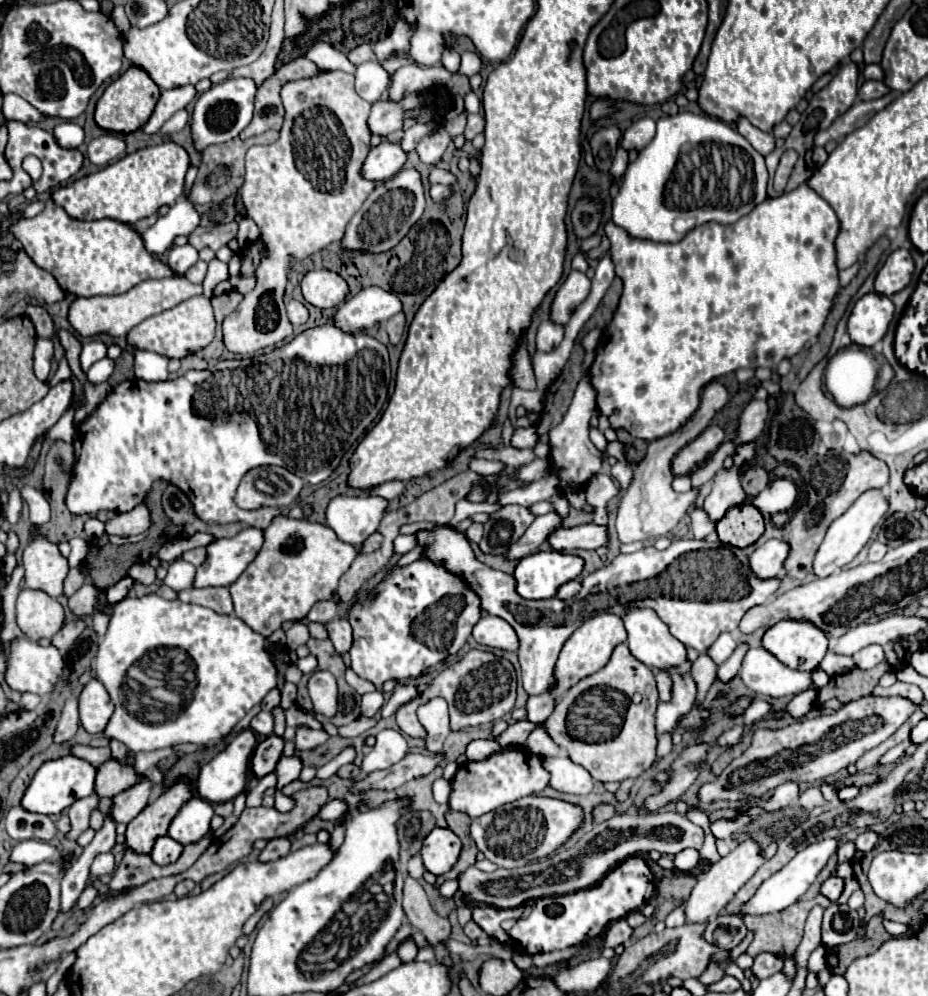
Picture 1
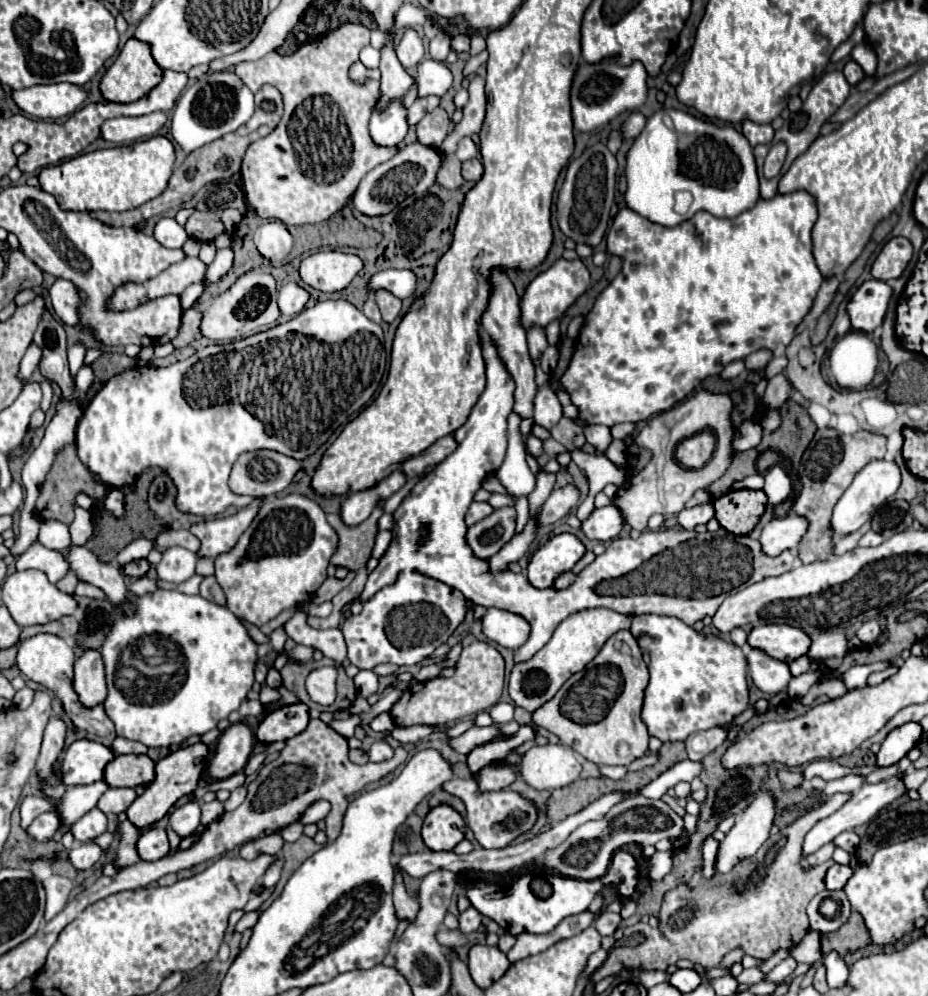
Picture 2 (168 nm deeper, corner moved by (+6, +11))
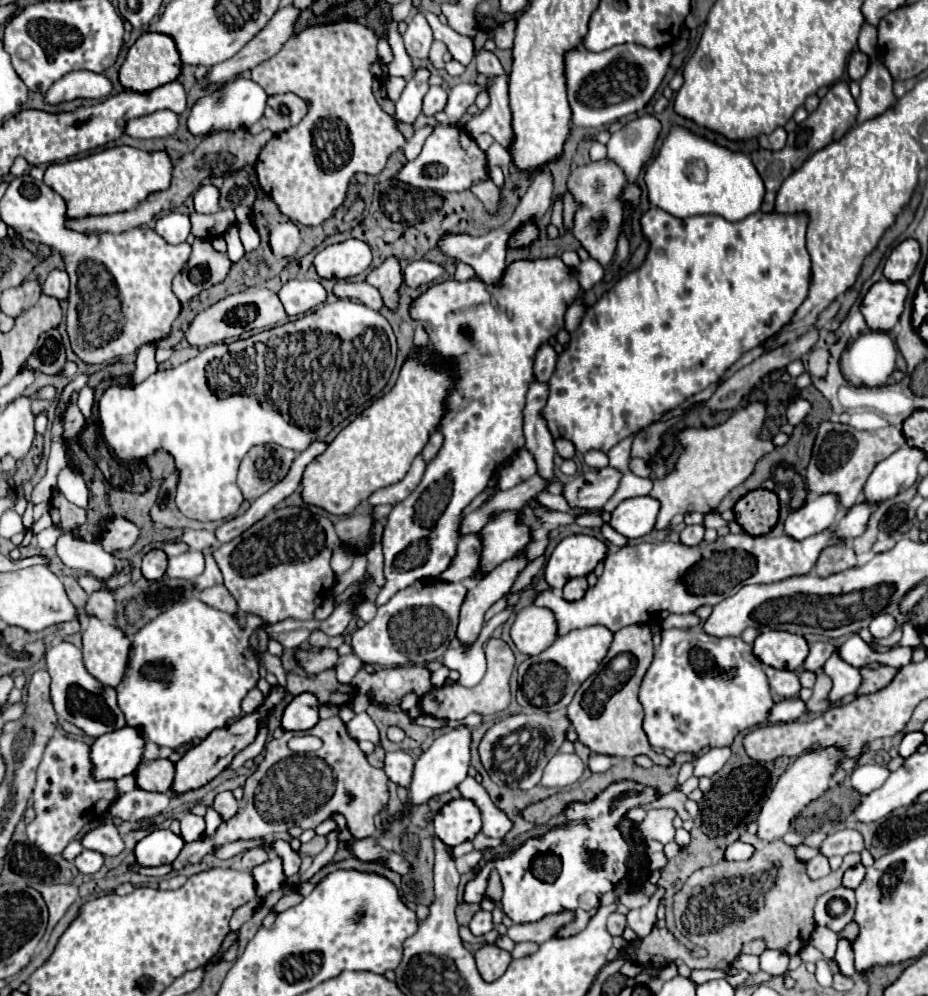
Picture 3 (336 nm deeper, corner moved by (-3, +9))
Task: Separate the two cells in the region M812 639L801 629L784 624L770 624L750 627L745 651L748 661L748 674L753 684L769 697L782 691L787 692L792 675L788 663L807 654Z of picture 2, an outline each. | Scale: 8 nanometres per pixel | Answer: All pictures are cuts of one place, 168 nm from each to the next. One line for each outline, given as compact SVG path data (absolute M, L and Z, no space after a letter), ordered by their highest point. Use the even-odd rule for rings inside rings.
M784 624L750 627L746 641L747 647L759 649L763 651L763 653L769 655L769 657L773 657L773 659L785 663L791 663L791 661L807 654L811 643L812 639L810 639L801 629Z
M759 649L745 651L753 684L769 697L787 692L792 675L788 663L773 659Z

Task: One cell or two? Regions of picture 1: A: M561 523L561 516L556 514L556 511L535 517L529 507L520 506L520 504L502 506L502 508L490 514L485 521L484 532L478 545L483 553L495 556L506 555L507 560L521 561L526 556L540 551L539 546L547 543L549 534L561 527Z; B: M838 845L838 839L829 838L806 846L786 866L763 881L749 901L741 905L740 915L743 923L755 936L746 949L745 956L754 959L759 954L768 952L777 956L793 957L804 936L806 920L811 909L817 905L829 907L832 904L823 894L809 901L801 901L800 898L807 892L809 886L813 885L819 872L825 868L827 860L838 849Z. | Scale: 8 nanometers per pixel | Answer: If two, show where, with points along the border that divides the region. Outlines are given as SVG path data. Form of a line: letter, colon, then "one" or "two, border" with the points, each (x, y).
A: two, border (535, 517), (526, 530), (506, 550), (506, 554)
B: two, border (800, 900), (773, 913), (741, 916)

